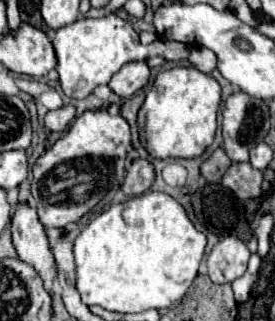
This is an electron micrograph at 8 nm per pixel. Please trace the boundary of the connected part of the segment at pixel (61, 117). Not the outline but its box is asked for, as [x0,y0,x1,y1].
[45,105,75,133]

